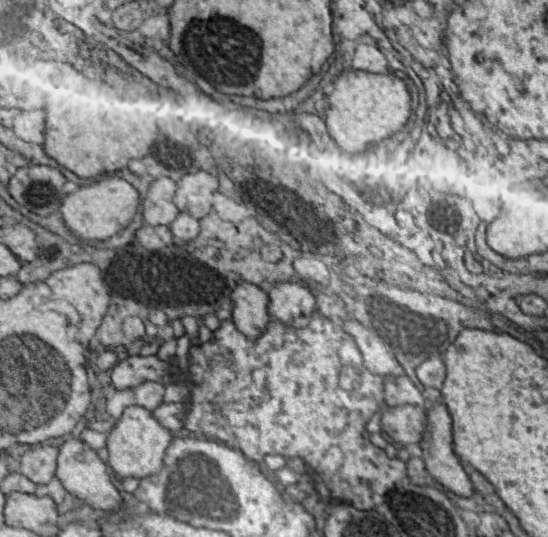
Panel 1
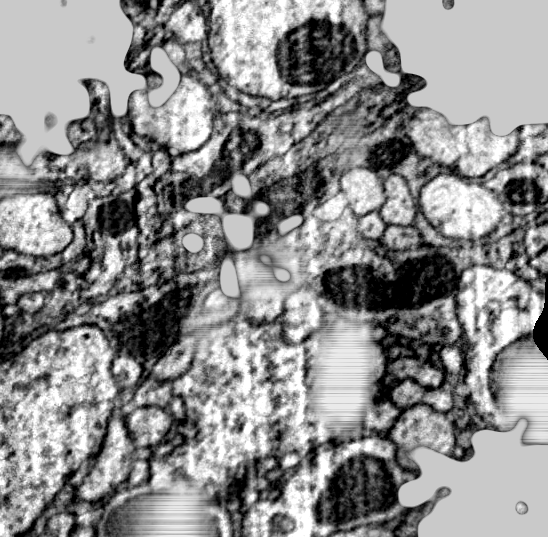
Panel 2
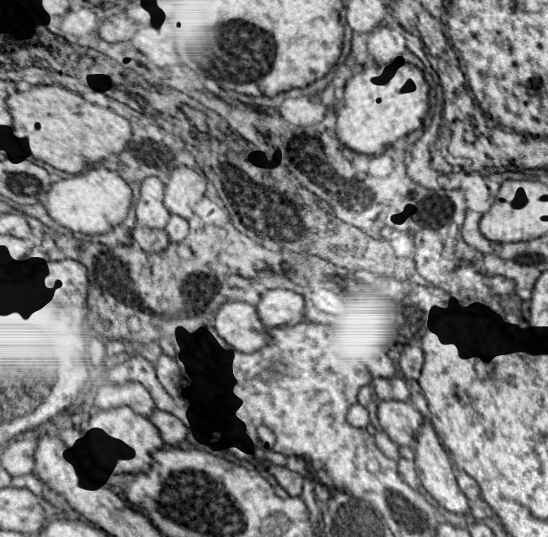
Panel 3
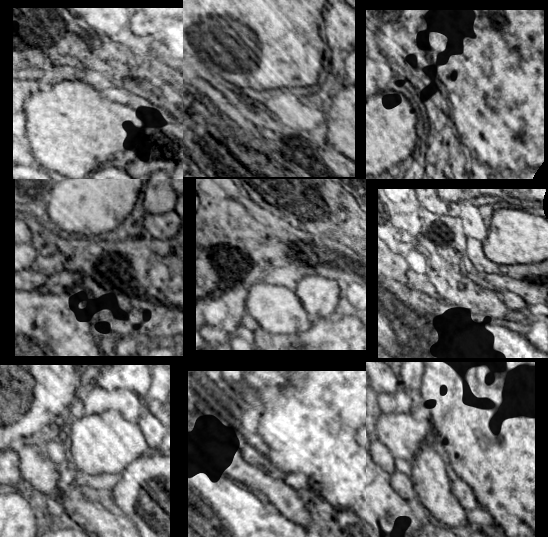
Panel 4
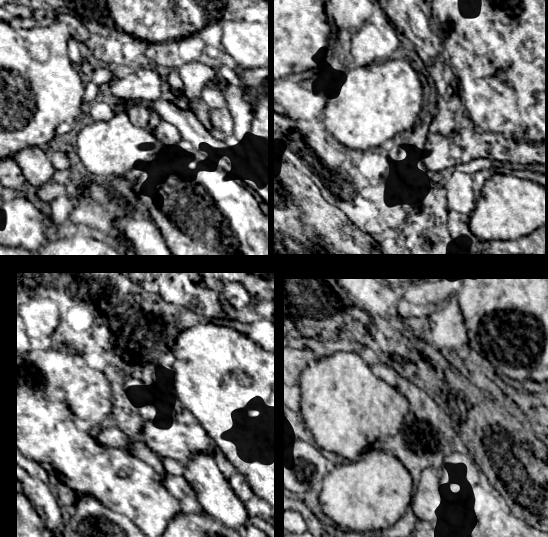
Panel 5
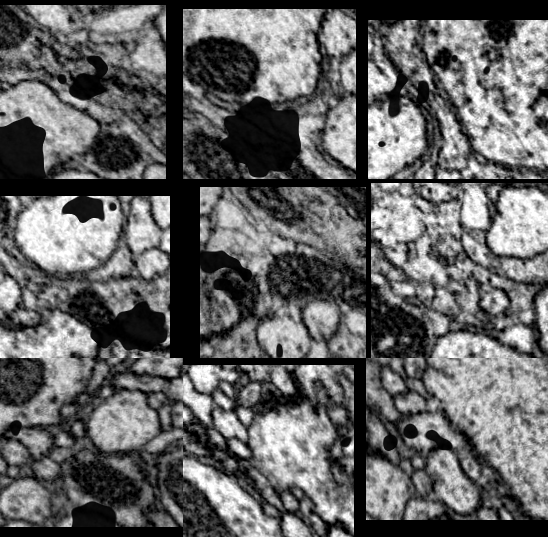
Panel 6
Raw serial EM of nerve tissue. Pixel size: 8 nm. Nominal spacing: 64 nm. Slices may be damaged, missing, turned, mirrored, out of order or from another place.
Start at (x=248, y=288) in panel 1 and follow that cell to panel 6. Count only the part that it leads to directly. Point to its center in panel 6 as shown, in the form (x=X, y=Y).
(x=280, y=338)

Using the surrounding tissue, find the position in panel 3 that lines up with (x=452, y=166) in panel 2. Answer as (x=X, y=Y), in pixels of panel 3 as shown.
(x=94, y=163)

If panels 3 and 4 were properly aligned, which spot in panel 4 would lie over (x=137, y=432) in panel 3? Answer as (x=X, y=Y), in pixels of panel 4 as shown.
(x=121, y=437)

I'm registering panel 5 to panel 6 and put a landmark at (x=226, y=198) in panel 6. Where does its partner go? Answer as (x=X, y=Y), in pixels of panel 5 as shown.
(x=481, y=485)

